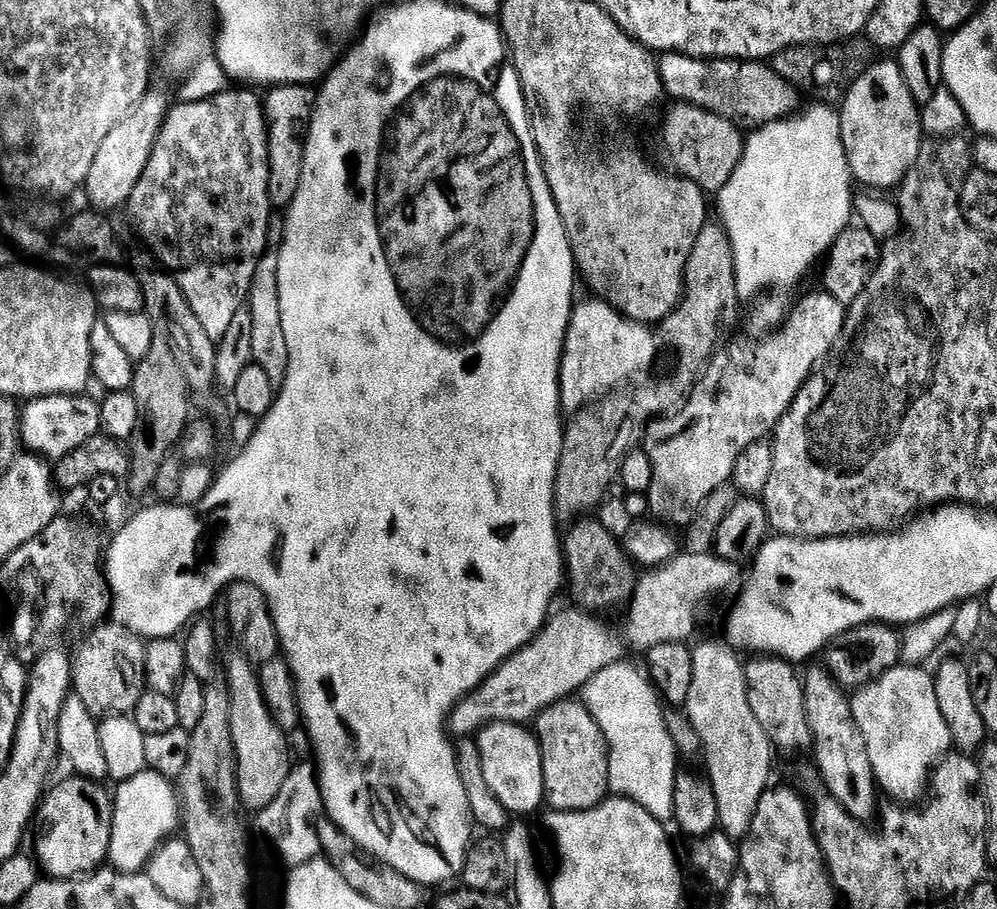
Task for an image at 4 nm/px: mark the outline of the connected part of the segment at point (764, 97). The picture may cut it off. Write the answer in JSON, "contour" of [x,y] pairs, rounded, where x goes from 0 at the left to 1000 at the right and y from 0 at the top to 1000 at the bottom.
{"contour":[[[668,57],[660,69],[667,102],[675,106],[675,111],[720,125],[743,143],[757,143],[788,132],[803,118],[803,102],[792,95],[788,86],[780,86],[776,76],[766,68],[699,64],[684,57]]]}

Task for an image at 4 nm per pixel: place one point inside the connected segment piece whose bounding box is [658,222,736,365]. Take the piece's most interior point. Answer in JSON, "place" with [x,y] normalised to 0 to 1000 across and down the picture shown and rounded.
{"place":[694,362]}

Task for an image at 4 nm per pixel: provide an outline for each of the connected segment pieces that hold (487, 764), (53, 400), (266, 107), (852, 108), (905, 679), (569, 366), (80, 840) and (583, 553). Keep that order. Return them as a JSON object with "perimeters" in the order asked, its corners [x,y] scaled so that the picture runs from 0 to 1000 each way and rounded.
{"perimeters":[[[[488,796],[476,811],[483,851],[495,878],[511,895],[526,900],[546,884],[546,853],[542,833],[542,815],[525,796]]],[[[83,435],[78,436],[39,436],[36,440],[27,441],[18,453],[18,484],[24,488],[29,498],[39,502],[49,508],[66,504],[74,495],[78,495],[87,484],[97,483],[100,475],[100,446],[94,439],[84,440]]],[[[282,92],[268,98],[269,107],[263,110],[264,132],[269,144],[269,218],[274,230],[288,230],[297,212],[301,199],[301,177],[305,175],[305,151],[309,133],[313,130],[313,121],[317,113],[318,102],[312,96],[303,92]]],[[[898,65],[877,68],[845,107],[843,151],[856,199],[871,207],[902,208],[923,168],[923,122],[904,84]]],[[[900,733],[874,752],[868,752],[854,767],[857,794],[865,803],[882,870],[892,871],[899,882],[922,881],[932,866],[935,846],[955,823],[935,744],[927,738],[923,733]]],[[[590,328],[587,334],[579,333],[574,340],[570,355],[570,366],[566,373],[566,387],[562,391],[562,448],[567,454],[577,455],[589,449],[591,444],[617,432],[629,418],[642,414],[654,405],[658,396],[660,374],[655,362],[623,348],[617,339],[604,330]]],[[[69,854],[43,877],[36,892],[35,909],[38,909],[36,946],[41,958],[55,968],[79,967],[95,960],[107,947],[112,916],[112,878],[95,859],[79,854]]],[[[583,570],[564,594],[566,623],[568,626],[568,651],[574,655],[573,663],[584,673],[606,675],[617,669],[625,670],[633,661],[638,648],[640,625],[632,615],[627,600],[610,586],[610,581],[598,570]]]]}

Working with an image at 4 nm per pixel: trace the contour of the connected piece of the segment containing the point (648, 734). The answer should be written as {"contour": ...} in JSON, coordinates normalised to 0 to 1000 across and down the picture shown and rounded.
{"contour":[[[630,728],[608,733],[608,737],[600,737],[600,741],[588,750],[584,773],[600,796],[600,803],[604,803],[610,822],[611,868],[619,877],[647,889],[657,902],[673,903],[680,848],[678,818],[666,798],[663,776],[649,743],[643,736],[641,739],[633,735]]]}

